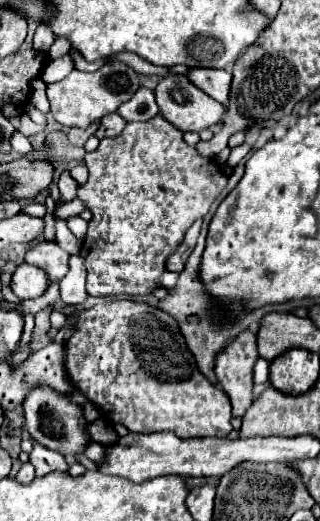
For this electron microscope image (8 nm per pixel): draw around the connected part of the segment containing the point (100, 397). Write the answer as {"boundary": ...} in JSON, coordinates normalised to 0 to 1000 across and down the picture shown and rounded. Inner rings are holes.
{"boundary":[[[341,568],[313,574],[313,583],[278,593],[278,597],[253,597],[234,605],[234,620],[241,620],[241,635],[234,643],[203,658],[209,670],[209,716],[216,727],[234,735],[234,743],[247,750],[259,750],[316,789],[322,797],[347,808],[347,812],[378,812],[391,816],[403,827],[416,831],[484,831],[484,827],[541,827],[553,839],[566,843],[591,843],[591,839],[709,839],[722,831],[722,774],[716,762],[703,758],[703,750],[684,739],[659,739],[628,716],[622,708],[609,708],[609,689],[597,678],[584,678],[584,666],[572,662],[572,647],[559,647],[559,631],[547,631],[547,616],[534,616],[534,608],[522,608],[522,601],[509,601],[503,593],[484,593],[472,585],[453,582],[428,582],[428,578],[403,578],[403,574],[375,574],[366,568]]]}

